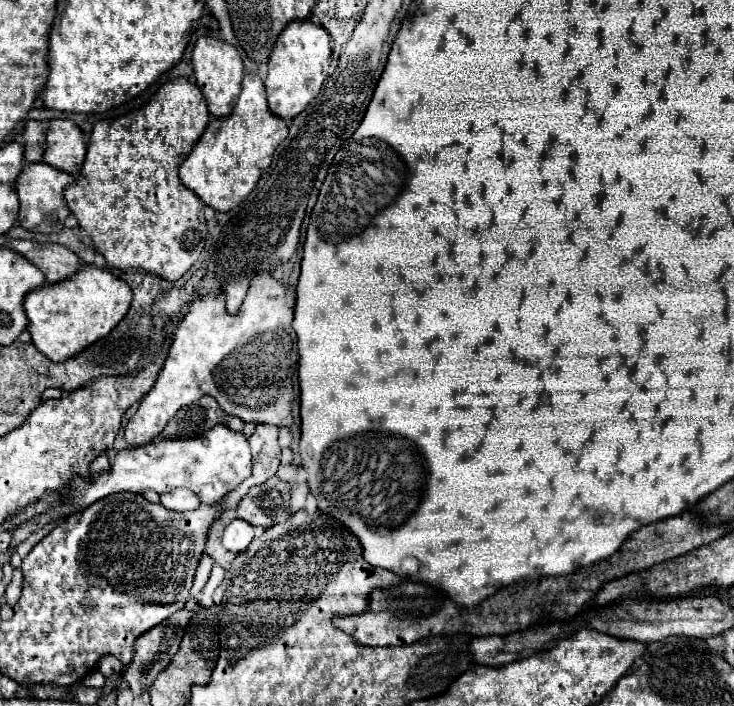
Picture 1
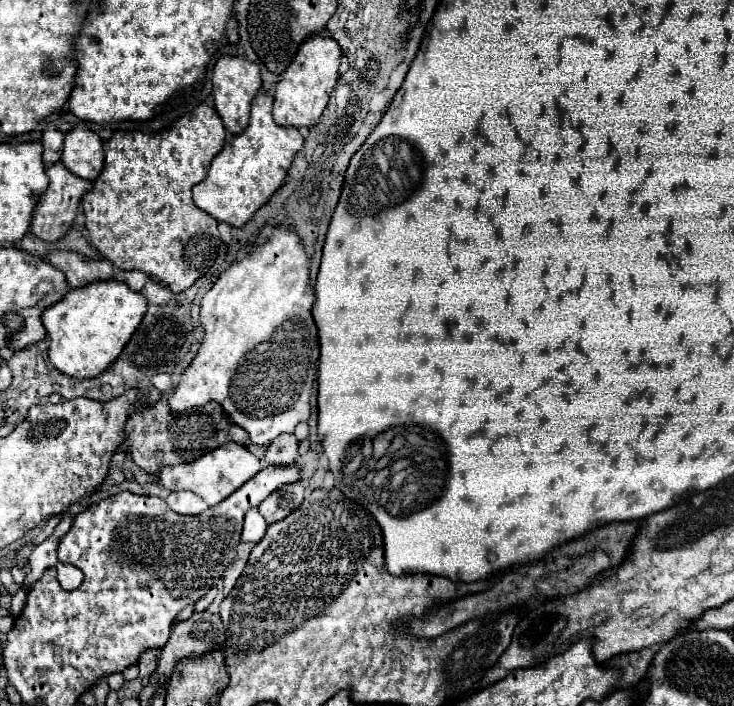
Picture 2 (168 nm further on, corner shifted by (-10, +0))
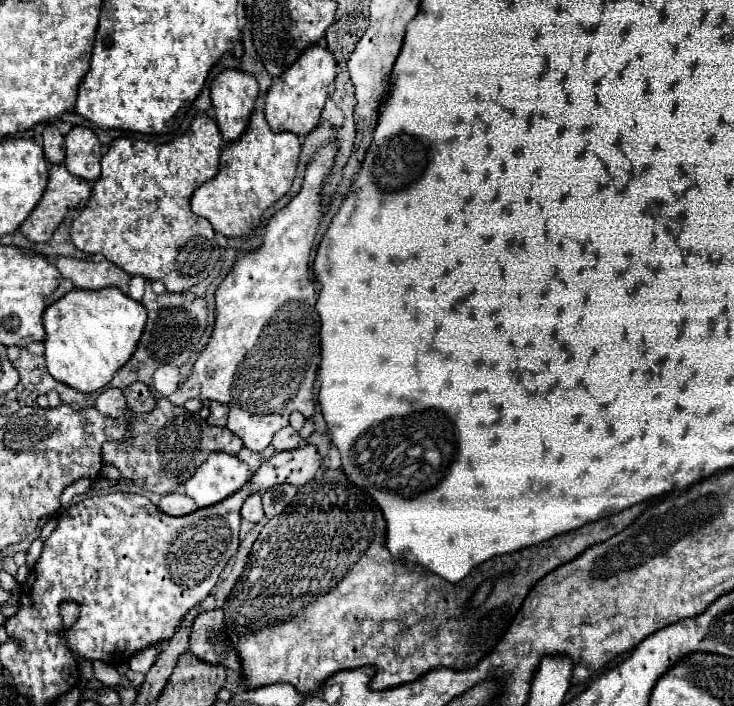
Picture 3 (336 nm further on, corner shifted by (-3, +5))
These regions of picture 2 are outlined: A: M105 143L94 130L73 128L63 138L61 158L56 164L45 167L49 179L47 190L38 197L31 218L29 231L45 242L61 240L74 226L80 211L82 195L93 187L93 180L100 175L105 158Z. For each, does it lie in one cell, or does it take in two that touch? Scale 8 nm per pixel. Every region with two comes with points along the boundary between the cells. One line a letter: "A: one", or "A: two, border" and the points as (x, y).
A: two, border (58, 161), (75, 175), (92, 181)

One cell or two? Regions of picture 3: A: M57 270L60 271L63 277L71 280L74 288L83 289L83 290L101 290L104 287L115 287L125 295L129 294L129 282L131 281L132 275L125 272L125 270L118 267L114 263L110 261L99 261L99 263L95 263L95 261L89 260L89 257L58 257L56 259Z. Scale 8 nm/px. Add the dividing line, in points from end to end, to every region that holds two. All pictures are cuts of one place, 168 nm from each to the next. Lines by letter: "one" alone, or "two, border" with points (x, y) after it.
A: one

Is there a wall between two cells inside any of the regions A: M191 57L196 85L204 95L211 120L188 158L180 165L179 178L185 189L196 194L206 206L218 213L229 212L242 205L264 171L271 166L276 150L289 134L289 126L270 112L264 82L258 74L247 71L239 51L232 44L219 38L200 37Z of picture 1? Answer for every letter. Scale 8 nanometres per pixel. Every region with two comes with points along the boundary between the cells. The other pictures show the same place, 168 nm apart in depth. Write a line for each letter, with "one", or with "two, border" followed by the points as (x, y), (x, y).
A: two, border (247, 71), (241, 79), (240, 91), (231, 111), (226, 116), (219, 118), (211, 117)

